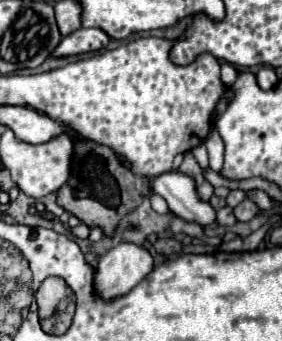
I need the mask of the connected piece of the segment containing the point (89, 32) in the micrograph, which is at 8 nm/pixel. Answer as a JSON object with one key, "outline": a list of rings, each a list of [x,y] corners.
{"outline":[[[76,29],[68,37],[60,41],[60,45],[52,51],[52,57],[72,57],[90,51],[100,51],[108,45],[110,37],[102,29]]]}

